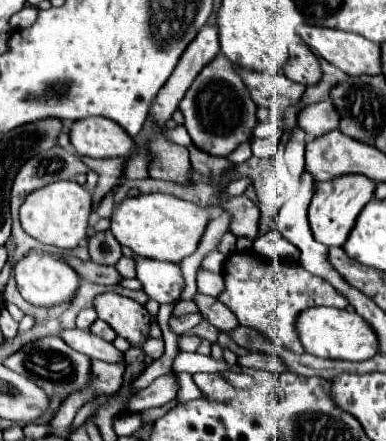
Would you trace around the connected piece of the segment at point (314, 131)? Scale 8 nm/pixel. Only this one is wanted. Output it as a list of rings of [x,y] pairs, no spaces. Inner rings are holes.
[[[320,101],[320,103],[306,105],[296,115],[296,121],[298,121],[298,127],[302,131],[306,131],[306,135],[312,139],[312,137],[320,137],[320,135],[336,129],[340,117],[330,101]]]

